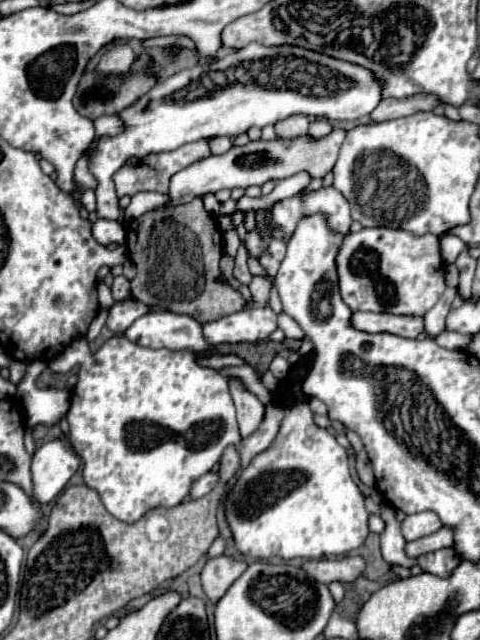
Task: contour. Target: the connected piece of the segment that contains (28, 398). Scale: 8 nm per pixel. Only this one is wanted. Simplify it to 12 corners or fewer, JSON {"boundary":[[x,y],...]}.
{"boundary":[[45,360],[27,363],[16,396],[26,426],[56,426],[70,410],[66,388],[38,388]]}

